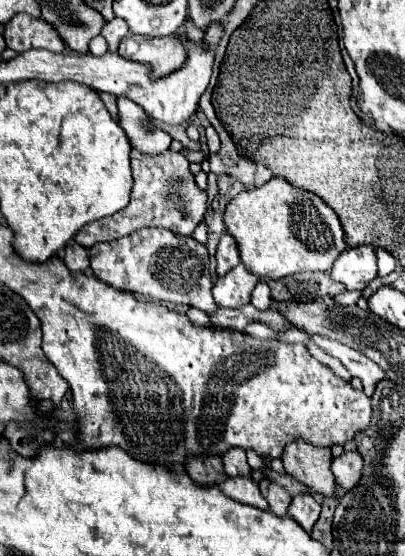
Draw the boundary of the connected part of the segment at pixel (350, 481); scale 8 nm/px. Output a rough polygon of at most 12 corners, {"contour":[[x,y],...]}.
{"contour":[[358,450],[332,460],[340,490],[360,482],[362,456]]}

